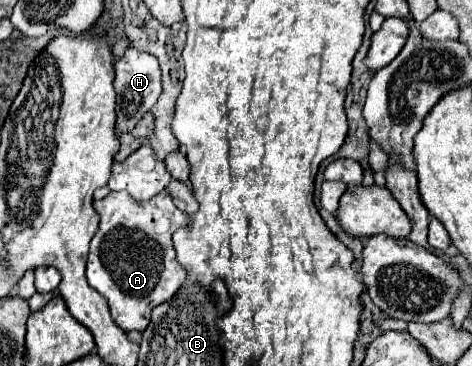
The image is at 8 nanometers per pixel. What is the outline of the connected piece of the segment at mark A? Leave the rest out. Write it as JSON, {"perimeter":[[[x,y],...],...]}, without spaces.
{"perimeter":[[[119,191],[109,193],[93,205],[95,211],[99,211],[101,221],[95,237],[91,239],[87,281],[109,301],[111,317],[123,331],[143,331],[151,321],[153,307],[173,299],[187,277],[175,259],[171,241],[171,235],[187,225],[187,217],[175,207],[165,191],[145,203],[139,203],[129,193]]]}

